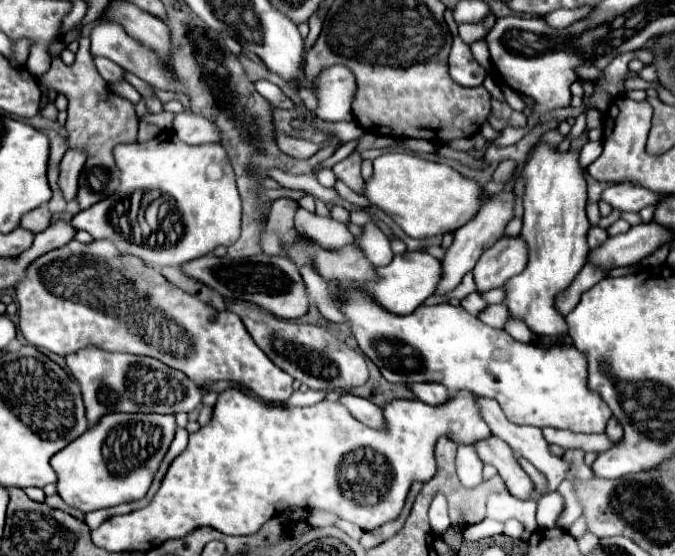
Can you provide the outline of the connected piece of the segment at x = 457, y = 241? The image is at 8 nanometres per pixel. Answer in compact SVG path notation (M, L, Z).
M499 193L499 195L493 195L487 205L481 207L481 211L467 223L463 225L461 229L455 231L455 237L453 237L453 243L451 247L445 251L443 259L441 259L441 265L443 265L443 277L439 279L439 285L435 289L435 295L447 295L449 291L453 291L461 279L475 267L477 259L481 257L481 253L485 249L489 249L495 241L501 239L503 235L503 229L507 225L507 221L513 217L513 193Z

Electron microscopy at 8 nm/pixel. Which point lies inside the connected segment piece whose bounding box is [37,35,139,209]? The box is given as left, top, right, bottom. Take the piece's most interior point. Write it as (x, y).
(98, 120)

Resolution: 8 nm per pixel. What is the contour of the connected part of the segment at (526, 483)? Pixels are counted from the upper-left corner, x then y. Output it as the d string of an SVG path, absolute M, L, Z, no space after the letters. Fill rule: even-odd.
M491 435L491 437L475 443L475 447L477 447L479 457L483 457L485 463L491 463L497 469L497 473L505 481L507 491L513 497L517 497L521 501L527 501L527 499L533 497L535 485L529 479L529 475L521 469L521 465L517 463L511 447L505 441Z

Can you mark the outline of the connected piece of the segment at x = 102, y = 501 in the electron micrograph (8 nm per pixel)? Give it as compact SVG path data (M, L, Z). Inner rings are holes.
M109 413L103 415L101 421L87 429L87 433L83 433L83 437L77 437L69 447L61 449L59 453L55 453L55 457L51 457L51 467L57 473L57 493L59 497L73 509L79 509L83 513L91 513L91 511L99 511L103 507L115 507L115 505L123 505L129 501L137 501L141 499L149 487L151 481L173 441L175 435L175 417L173 415L139 415L139 413Z

